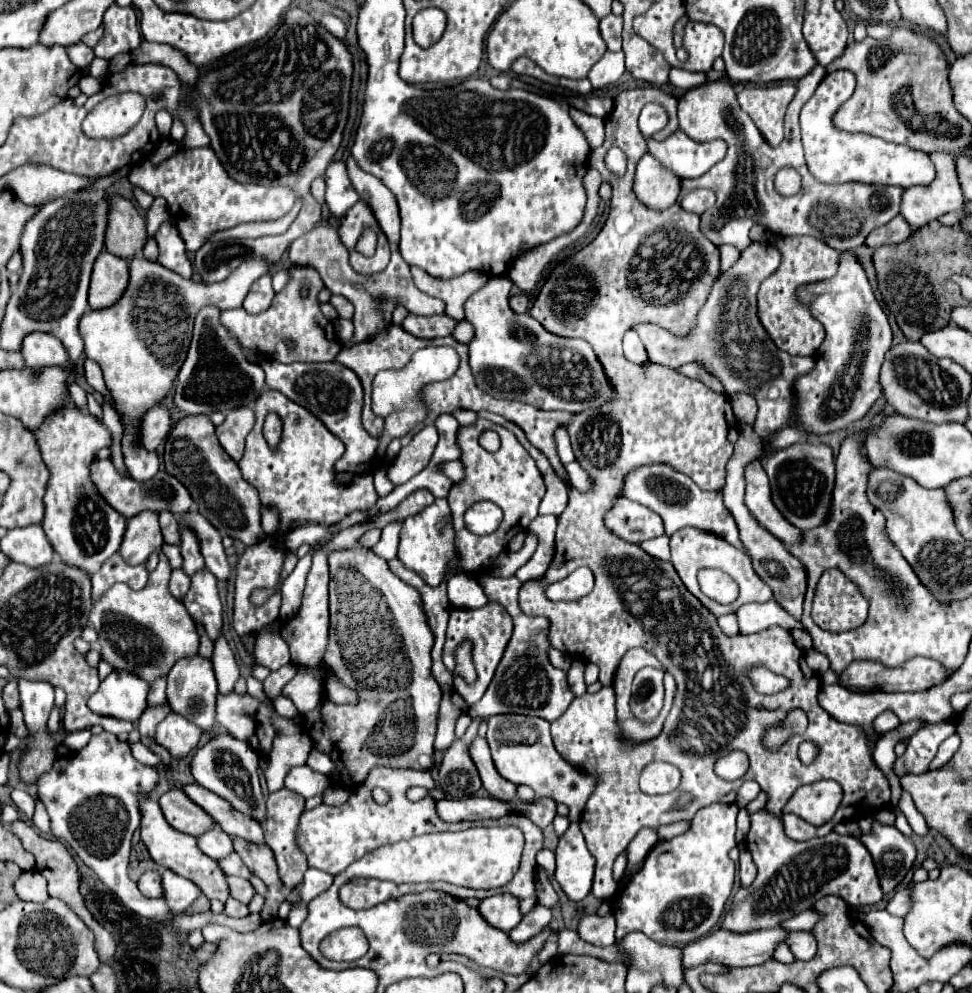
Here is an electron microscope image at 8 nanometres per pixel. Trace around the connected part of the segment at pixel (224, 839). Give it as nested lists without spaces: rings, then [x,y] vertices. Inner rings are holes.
[[[213,827],[213,829],[205,831],[205,833],[201,833],[197,837],[197,845],[211,859],[221,859],[221,857],[225,857],[225,855],[229,855],[233,851],[231,837],[225,831],[221,831],[219,827]]]

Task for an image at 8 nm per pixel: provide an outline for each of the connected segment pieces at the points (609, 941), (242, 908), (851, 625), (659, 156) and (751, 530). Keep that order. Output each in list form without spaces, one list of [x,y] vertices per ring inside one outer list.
[[[611,913],[607,915],[583,915],[581,923],[579,923],[579,935],[581,939],[585,939],[587,943],[599,945],[599,947],[607,947],[613,945],[615,939],[615,917]]]
[[[227,899],[223,913],[229,915],[229,917],[245,917],[245,915],[249,915],[249,909],[247,909],[247,905],[243,905],[235,899]]]
[[[831,569],[817,583],[811,612],[814,622],[824,630],[851,631],[865,623],[867,601],[839,569]]]
[[[677,129],[665,141],[649,141],[649,153],[679,177],[701,177],[727,153],[723,139],[699,143]]]
[[[741,425],[739,431],[739,439],[737,439],[737,449],[729,461],[729,469],[727,469],[727,483],[723,487],[723,501],[725,507],[731,511],[731,515],[735,517],[735,523],[739,527],[739,539],[747,551],[747,555],[751,557],[753,569],[755,573],[761,577],[761,581],[765,581],[771,591],[773,591],[773,599],[789,613],[793,615],[797,621],[801,621],[801,611],[803,611],[803,597],[805,597],[805,569],[799,563],[797,557],[793,557],[791,553],[787,553],[787,549],[783,547],[783,543],[773,537],[767,529],[763,529],[749,513],[749,509],[743,503],[743,493],[745,493],[745,479],[743,479],[743,469],[749,461],[757,459],[761,449],[763,449],[763,439],[759,439],[751,425]]]

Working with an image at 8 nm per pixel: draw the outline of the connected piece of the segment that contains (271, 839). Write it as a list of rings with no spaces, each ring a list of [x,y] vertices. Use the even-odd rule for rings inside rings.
[[[285,787],[267,797],[269,825],[265,825],[265,843],[271,847],[271,851],[275,855],[275,861],[279,865],[279,877],[287,891],[293,891],[301,885],[303,873],[307,869],[305,859],[301,857],[301,853],[297,853],[297,845],[295,845],[295,829],[297,829],[297,821],[299,821],[301,813],[303,813],[303,805],[305,805],[305,799]]]

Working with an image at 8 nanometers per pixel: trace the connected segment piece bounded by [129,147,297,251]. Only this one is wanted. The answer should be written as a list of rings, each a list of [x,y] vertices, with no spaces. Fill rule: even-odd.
[[[211,147],[203,149],[179,149],[169,159],[153,165],[143,159],[133,165],[129,181],[135,187],[145,189],[153,197],[165,197],[169,203],[169,215],[177,225],[181,237],[185,239],[187,251],[197,251],[205,239],[219,231],[231,229],[249,221],[269,221],[287,215],[295,203],[295,193],[289,187],[263,187],[263,185],[243,185],[233,181]]]

